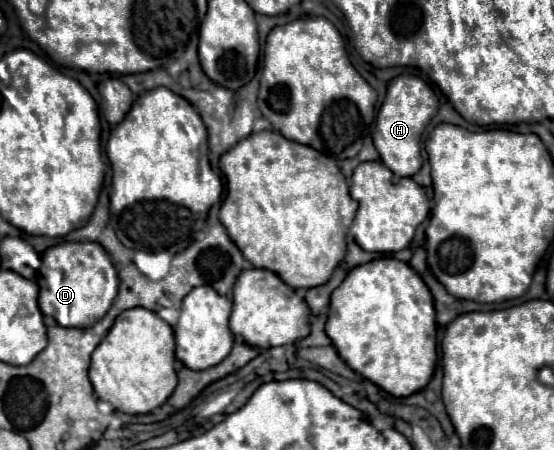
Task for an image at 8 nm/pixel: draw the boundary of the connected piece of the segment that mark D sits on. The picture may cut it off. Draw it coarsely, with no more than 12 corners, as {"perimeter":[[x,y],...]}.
{"perimeter":[[98,243],[42,253],[39,308],[63,327],[94,325],[118,293]]}

